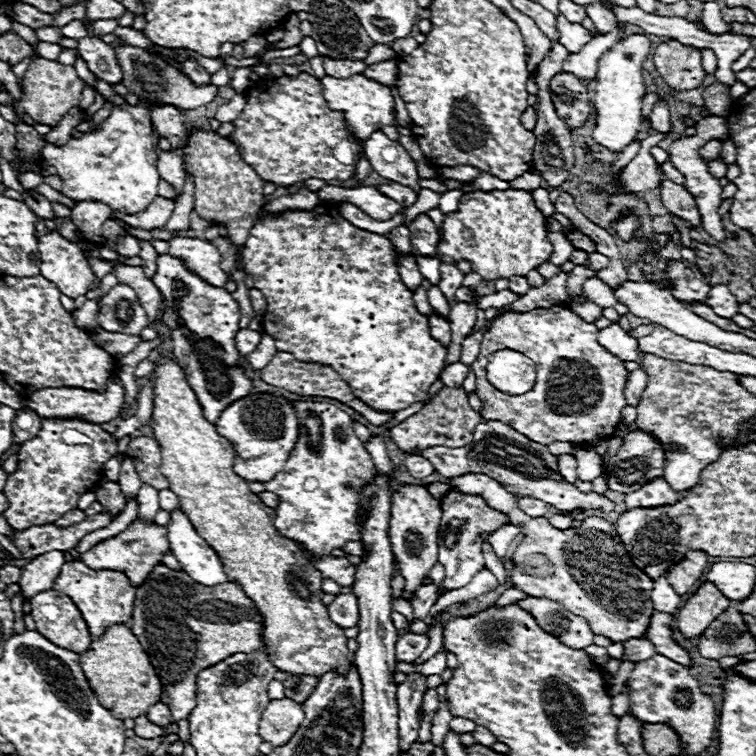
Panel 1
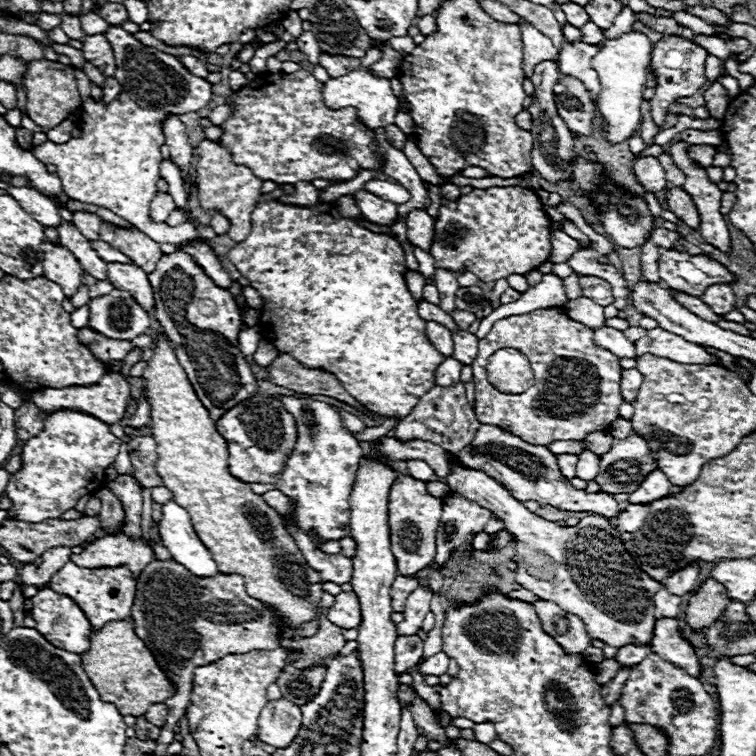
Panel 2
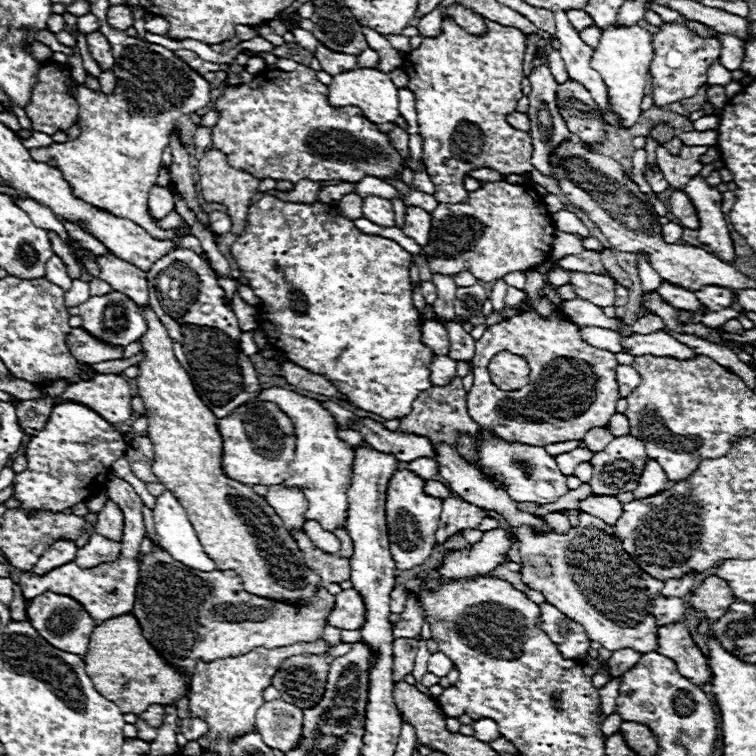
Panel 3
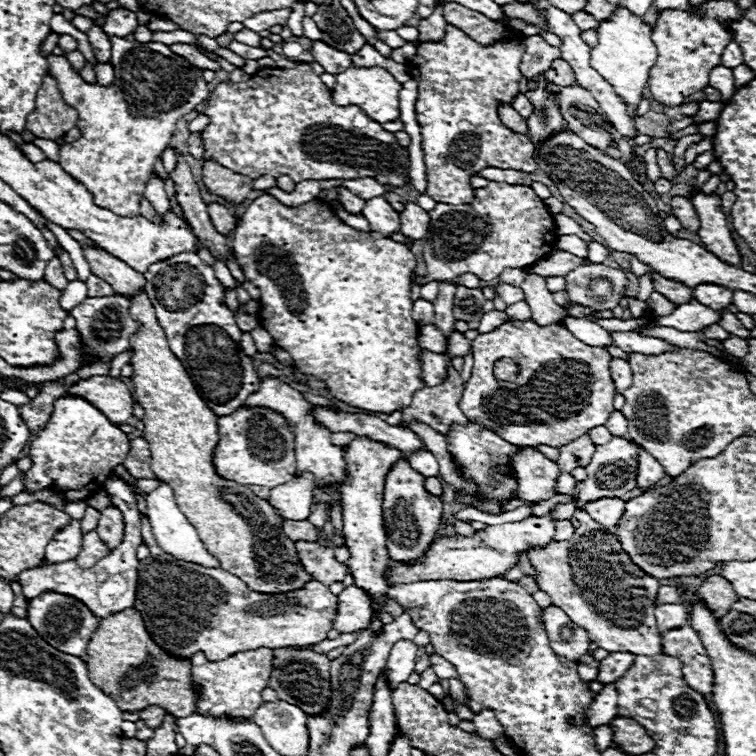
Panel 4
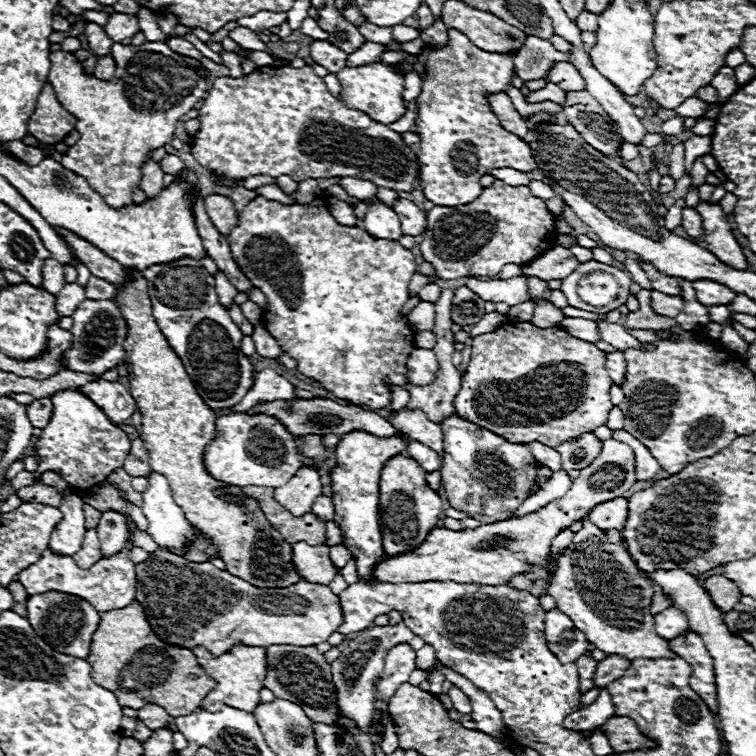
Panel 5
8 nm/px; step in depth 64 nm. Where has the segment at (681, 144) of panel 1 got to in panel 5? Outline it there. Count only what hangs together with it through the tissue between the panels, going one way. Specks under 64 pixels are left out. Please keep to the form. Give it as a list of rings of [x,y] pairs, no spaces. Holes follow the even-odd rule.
[[[700,202],[696,210],[704,222],[704,242],[708,242],[706,248],[724,264],[736,270],[748,270],[746,256],[736,242],[732,226],[728,222],[728,214],[720,208],[720,204],[710,206],[708,202]]]

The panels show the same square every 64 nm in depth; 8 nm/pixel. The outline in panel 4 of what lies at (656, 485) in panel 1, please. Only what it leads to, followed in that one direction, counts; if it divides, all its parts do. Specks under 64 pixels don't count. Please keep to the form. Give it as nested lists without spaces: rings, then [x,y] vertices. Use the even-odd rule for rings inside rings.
[[[638,446],[638,476],[636,482],[640,488],[654,488],[658,486],[664,470],[656,458],[652,458],[642,446]]]

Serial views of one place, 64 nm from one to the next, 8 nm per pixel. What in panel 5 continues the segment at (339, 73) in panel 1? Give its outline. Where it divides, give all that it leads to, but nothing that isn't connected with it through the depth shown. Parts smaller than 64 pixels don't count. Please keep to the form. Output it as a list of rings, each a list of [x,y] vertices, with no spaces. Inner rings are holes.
[[[314,40],[310,44],[310,56],[316,64],[324,66],[332,74],[336,70],[342,70],[346,66],[346,58],[348,58],[348,54],[344,54],[340,48],[332,46],[328,40]]]

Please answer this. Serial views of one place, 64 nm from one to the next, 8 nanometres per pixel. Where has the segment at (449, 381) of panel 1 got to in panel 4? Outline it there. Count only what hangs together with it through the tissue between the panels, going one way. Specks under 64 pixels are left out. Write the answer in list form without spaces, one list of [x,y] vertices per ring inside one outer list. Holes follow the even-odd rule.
[[[424,350],[422,352],[422,382],[426,386],[436,386],[444,380],[446,374],[446,358],[442,354]]]

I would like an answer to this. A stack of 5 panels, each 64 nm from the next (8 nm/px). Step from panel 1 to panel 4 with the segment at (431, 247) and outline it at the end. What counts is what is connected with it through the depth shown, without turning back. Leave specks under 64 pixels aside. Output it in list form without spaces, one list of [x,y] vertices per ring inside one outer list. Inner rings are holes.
[[[406,202],[404,210],[400,212],[400,232],[408,238],[414,240],[422,240],[424,234],[428,232],[430,226],[430,216],[426,210],[422,210],[418,204],[414,202]]]

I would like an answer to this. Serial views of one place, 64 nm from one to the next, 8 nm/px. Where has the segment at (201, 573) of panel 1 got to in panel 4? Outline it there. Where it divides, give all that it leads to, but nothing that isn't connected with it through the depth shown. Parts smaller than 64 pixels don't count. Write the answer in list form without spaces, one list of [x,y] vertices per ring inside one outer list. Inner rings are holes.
[[[158,480],[158,488],[152,490],[150,494],[146,494],[146,516],[148,516],[150,524],[152,524],[152,534],[156,538],[156,544],[162,550],[168,550],[168,554],[172,554],[178,560],[196,562],[196,564],[210,566],[210,568],[216,568],[216,566],[220,568],[220,562],[204,548],[204,544],[200,542],[200,538],[196,534],[196,528],[188,522],[188,518],[178,508],[178,504],[174,500],[174,492],[166,482]]]

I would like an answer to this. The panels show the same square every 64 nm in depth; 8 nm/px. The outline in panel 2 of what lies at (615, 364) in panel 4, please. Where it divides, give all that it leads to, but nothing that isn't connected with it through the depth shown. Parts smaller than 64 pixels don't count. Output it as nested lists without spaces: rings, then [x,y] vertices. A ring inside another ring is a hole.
[[[636,368],[630,370],[622,370],[622,378],[620,378],[620,392],[624,394],[626,402],[632,402],[632,398],[636,398],[636,390],[642,384],[642,374]]]

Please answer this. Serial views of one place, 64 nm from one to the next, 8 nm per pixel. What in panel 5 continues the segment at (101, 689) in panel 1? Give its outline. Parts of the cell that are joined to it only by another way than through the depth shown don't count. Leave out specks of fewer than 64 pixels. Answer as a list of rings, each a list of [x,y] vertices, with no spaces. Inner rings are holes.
[[[134,600],[130,606],[108,610],[100,614],[100,626],[92,638],[88,662],[92,662],[92,676],[96,678],[96,682],[112,690],[122,706],[138,710],[144,704],[158,704],[174,718],[190,714],[192,710],[200,708],[202,700],[216,686],[216,680],[208,676],[206,670],[196,662],[196,656],[192,654],[192,650],[166,644],[154,634],[152,626],[146,620],[146,612],[138,600]]]

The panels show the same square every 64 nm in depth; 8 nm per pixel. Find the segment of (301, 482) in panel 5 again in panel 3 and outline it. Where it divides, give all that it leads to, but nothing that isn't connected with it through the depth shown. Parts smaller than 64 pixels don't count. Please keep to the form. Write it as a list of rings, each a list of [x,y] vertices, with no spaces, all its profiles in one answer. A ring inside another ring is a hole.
[[[272,486],[264,498],[280,514],[284,526],[304,526],[308,500],[300,488]]]

